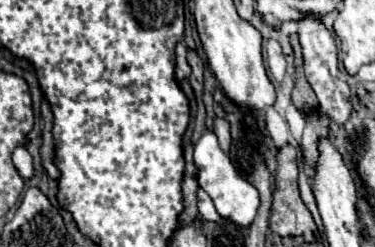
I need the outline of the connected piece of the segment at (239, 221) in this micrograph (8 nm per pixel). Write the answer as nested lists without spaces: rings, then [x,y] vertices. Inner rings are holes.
[[[205,131],[203,137],[195,143],[195,167],[197,167],[199,187],[213,199],[217,213],[223,219],[229,219],[231,223],[235,223],[237,227],[249,227],[255,221],[255,215],[259,209],[259,193],[249,181],[245,181],[237,173],[231,159],[221,151],[215,133]]]

